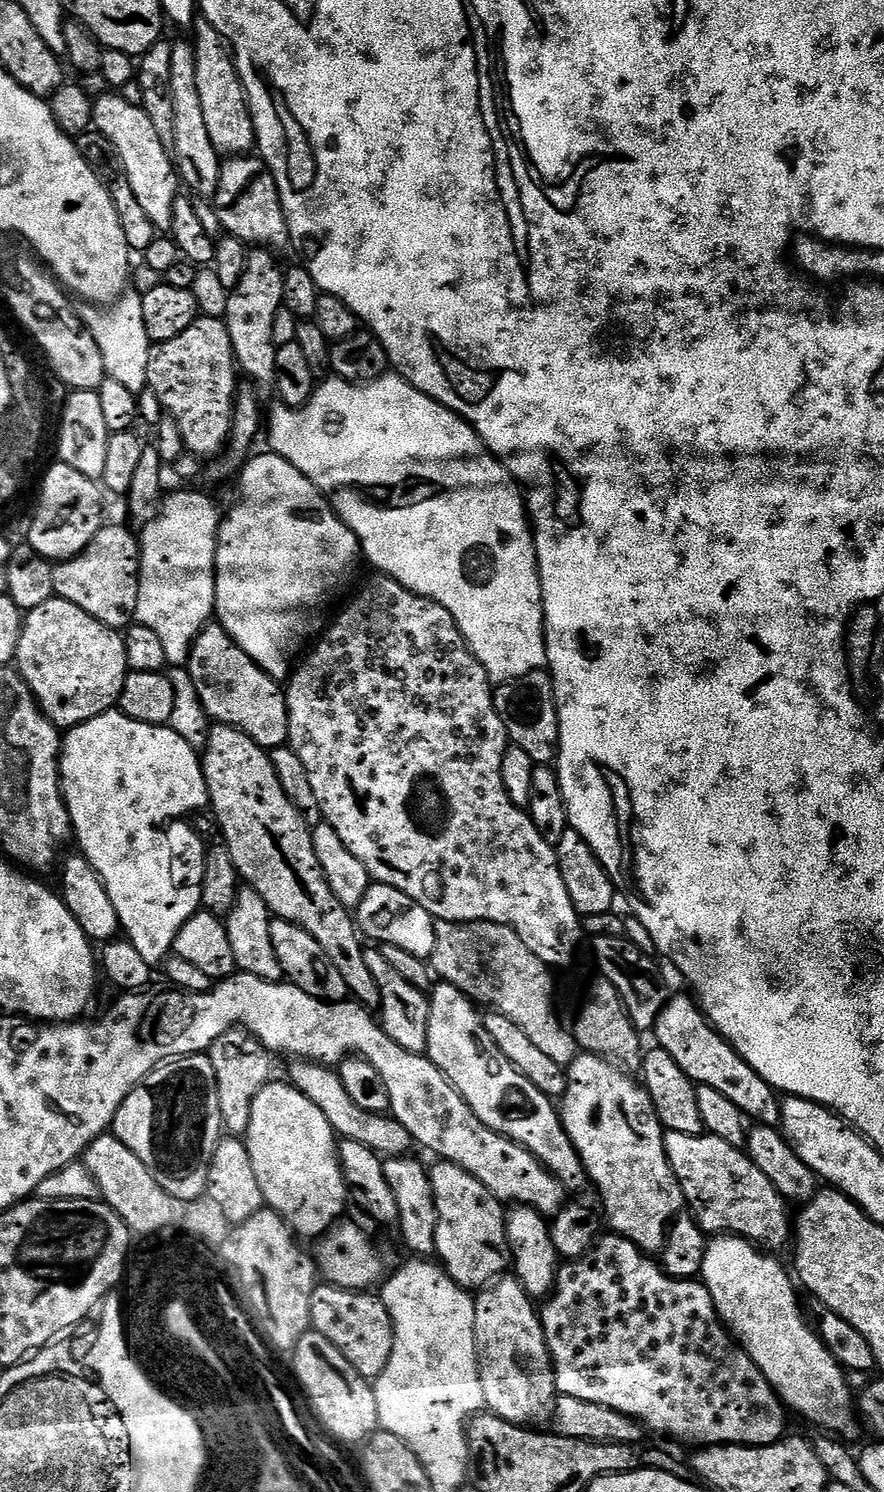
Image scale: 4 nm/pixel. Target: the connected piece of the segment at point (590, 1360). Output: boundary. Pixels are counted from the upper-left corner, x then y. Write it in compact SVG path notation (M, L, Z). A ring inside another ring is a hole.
M604 1234L585 1256L559 1265L556 1273L556 1287L543 1301L544 1308L542 1304L539 1309L544 1337L548 1343L548 1353L552 1356L552 1367L556 1370L557 1393L570 1398L582 1398L582 1402L598 1402L598 1406L610 1406L610 1410L618 1410L632 1420L640 1421L649 1433L661 1432L664 1436L673 1436L676 1440L685 1440L688 1444L696 1444L695 1446L775 1444L785 1435L785 1405L762 1374L762 1370L758 1370L756 1363L745 1354L744 1349L736 1343L728 1329L724 1327L710 1298L710 1290L699 1279L677 1280L675 1276L669 1276L657 1261L655 1264L652 1260L655 1259L641 1252L640 1248L634 1246L634 1242L630 1242L626 1237Z

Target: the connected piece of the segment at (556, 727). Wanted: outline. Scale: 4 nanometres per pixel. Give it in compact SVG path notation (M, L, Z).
M547 671L527 672L522 678L503 681L495 689L494 699L498 718L506 726L509 741L515 747L526 750L533 764L548 766L557 759L560 751L560 723L556 709L556 691Z

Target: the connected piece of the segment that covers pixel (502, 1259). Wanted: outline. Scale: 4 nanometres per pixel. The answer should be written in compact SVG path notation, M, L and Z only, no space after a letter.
M442 1159L435 1163L428 1168L436 1203L435 1255L454 1282L469 1290L483 1289L501 1279L510 1264L504 1225L505 1205L490 1189L482 1186L478 1178L462 1170L462 1166Z

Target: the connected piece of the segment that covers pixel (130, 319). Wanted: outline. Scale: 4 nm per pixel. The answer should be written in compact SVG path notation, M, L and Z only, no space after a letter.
M125 294L115 304L84 306L79 309L79 314L80 320L98 342L98 350L102 350L106 376L135 394L147 389L150 362L148 349L154 342L146 334L146 321L142 318L140 296Z

